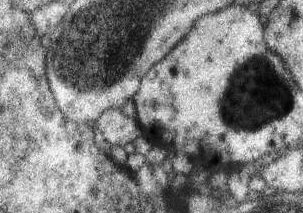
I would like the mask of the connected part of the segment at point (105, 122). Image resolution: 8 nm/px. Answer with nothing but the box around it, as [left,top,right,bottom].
[99,108,144,146]

